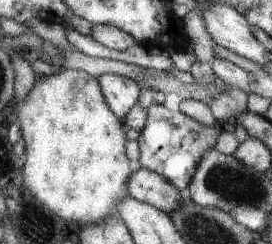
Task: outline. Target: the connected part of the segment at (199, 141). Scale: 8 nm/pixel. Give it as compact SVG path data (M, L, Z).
M162 104L152 105L146 111L147 122L137 139L140 150L137 164L151 169L180 191L186 192L202 156L215 149L215 143L224 128L219 124L214 128L206 128L179 110L171 110Z

